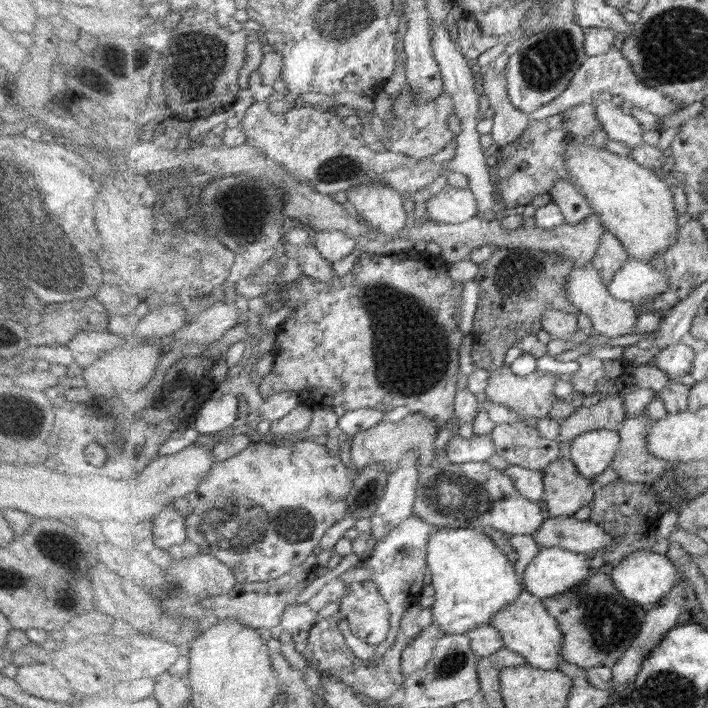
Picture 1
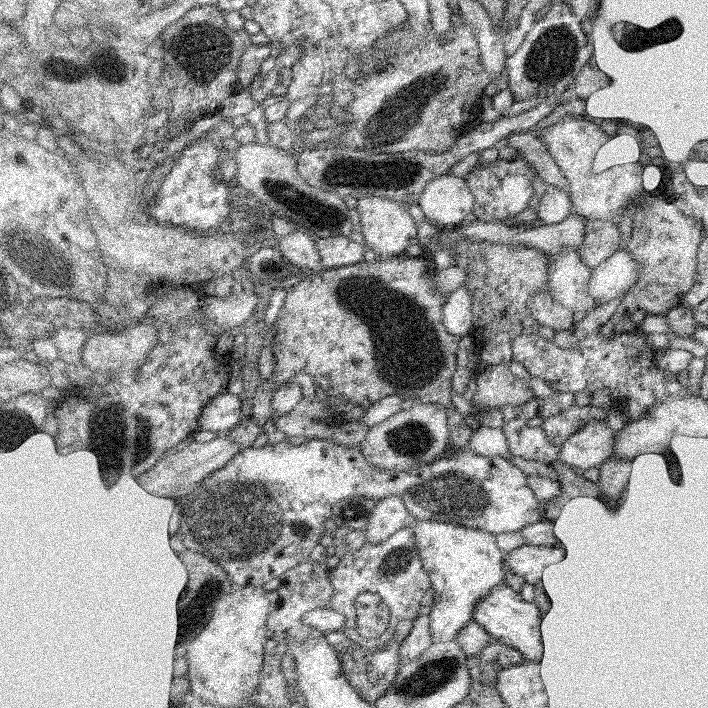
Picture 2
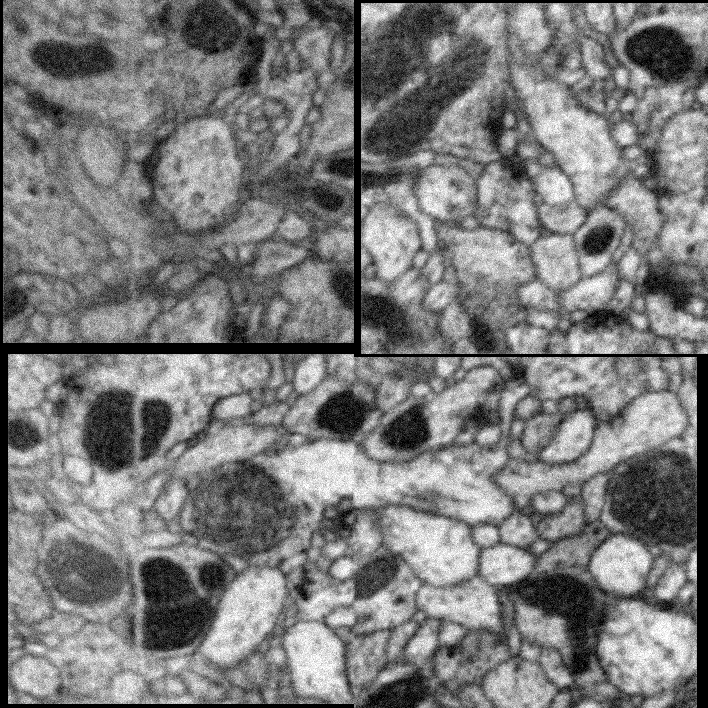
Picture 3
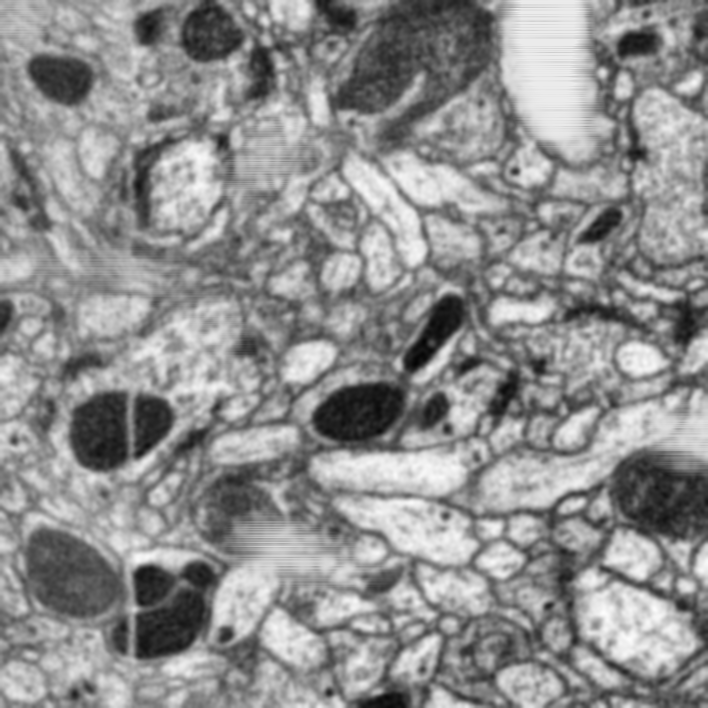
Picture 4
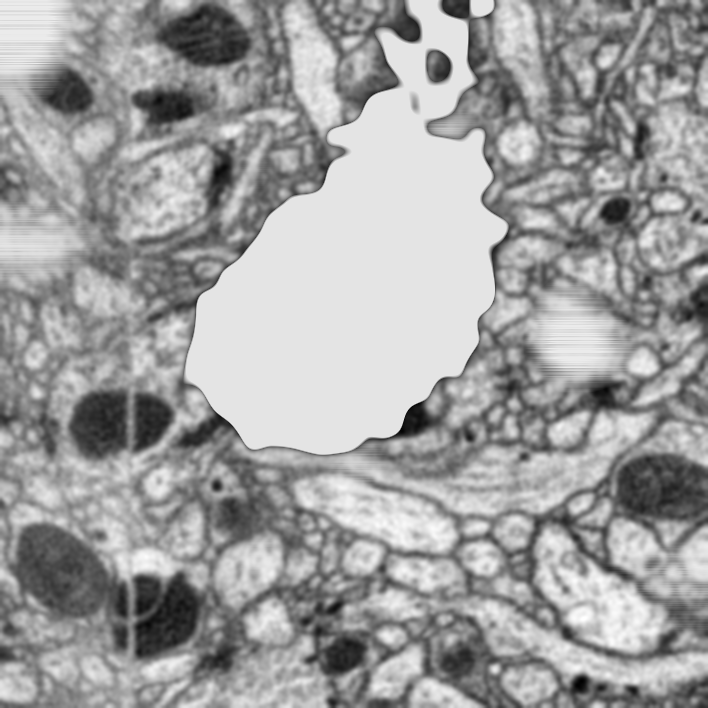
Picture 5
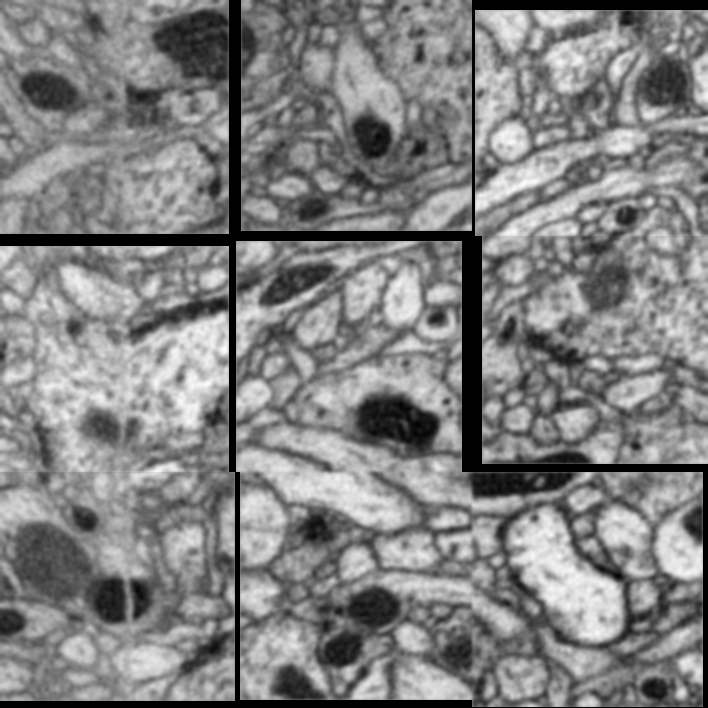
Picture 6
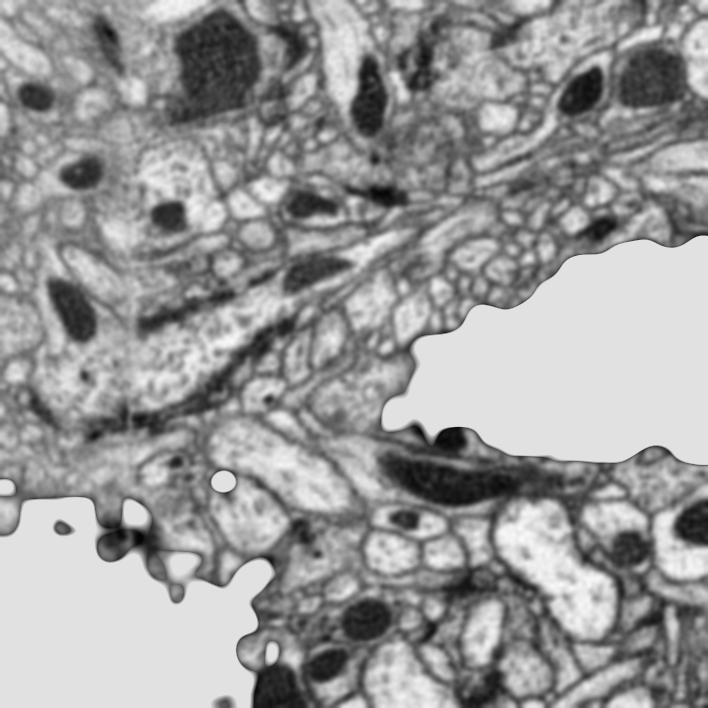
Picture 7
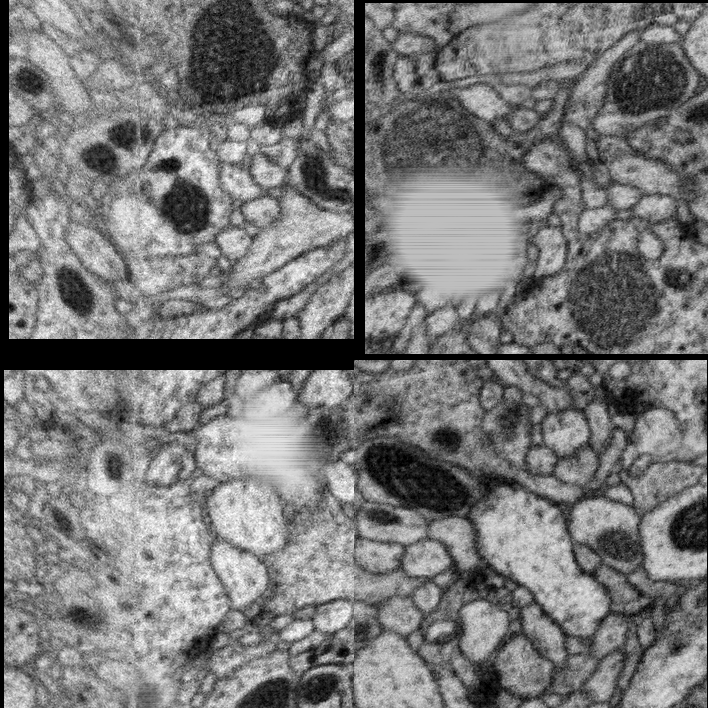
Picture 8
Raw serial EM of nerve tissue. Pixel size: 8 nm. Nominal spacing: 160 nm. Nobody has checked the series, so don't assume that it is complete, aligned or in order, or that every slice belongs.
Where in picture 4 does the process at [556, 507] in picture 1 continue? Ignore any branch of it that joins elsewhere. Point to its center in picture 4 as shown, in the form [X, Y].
[576, 535]

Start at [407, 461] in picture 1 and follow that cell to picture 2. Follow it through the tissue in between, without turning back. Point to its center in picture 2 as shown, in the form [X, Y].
[392, 513]

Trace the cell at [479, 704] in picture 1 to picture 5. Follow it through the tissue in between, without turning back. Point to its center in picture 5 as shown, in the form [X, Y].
[458, 654]

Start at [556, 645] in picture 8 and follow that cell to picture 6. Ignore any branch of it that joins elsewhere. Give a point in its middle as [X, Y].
[560, 693]

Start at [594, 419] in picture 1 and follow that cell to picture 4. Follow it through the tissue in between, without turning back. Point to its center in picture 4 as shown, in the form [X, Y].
[542, 424]

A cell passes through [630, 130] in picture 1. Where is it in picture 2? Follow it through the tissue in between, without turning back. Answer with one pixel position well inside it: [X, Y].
[594, 85]

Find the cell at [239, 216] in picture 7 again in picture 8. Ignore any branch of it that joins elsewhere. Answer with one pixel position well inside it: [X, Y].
[239, 183]

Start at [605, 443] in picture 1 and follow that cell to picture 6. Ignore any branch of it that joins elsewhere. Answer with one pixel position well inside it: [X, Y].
[577, 425]

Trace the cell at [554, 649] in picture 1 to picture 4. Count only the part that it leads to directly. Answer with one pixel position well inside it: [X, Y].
[465, 592]

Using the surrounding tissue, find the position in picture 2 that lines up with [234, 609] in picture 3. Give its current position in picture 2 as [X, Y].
[227, 614]

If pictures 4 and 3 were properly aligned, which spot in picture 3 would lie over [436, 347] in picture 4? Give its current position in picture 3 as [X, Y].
[443, 349]

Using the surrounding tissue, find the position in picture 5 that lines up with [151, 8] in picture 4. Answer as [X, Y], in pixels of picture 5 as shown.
[151, 8]

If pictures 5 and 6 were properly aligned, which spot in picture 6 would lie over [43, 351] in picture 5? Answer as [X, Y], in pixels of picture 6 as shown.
[35, 360]

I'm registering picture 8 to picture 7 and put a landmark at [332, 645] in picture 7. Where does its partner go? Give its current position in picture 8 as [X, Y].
[335, 661]

